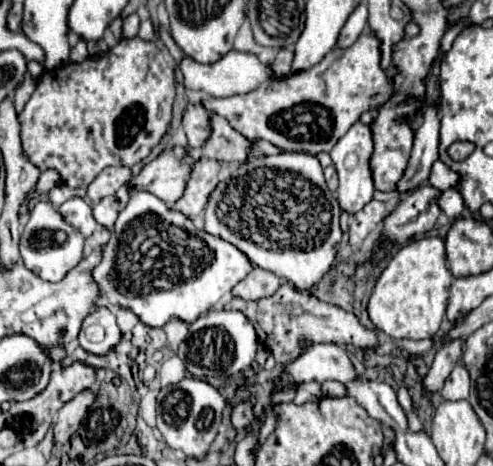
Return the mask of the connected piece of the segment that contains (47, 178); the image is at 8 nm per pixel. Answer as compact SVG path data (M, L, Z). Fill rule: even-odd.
M46 169L42 175L40 175L40 179L38 179L38 185L36 185L36 191L32 193L32 197L36 197L36 195L40 195L40 193L44 193L44 191L50 191L54 185L58 185L60 183L60 173L56 171L56 169Z

